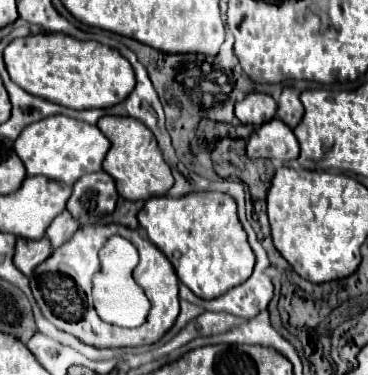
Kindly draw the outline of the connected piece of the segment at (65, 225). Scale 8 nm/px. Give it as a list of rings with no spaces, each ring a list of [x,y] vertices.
[[[65,211],[65,213],[61,213],[61,217],[57,217],[57,219],[53,221],[53,225],[49,225],[49,229],[47,229],[47,239],[51,241],[53,249],[57,249],[57,247],[61,247],[65,241],[69,241],[71,235],[73,235],[77,229],[79,229],[77,221],[73,221],[73,217],[69,217],[69,213]]]

